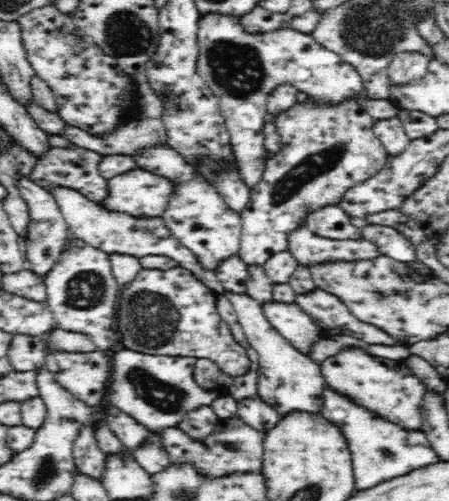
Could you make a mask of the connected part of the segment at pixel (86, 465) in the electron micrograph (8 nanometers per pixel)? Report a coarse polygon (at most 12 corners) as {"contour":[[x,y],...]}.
{"contour":[[93,426],[75,437],[72,454],[78,471],[100,481],[107,454]]}

